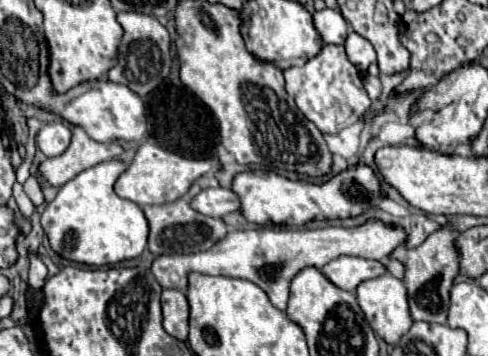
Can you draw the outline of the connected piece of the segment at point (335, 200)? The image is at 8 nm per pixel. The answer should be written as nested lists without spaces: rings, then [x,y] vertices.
[[[356,165],[340,171],[324,185],[314,185],[308,181],[292,181],[274,171],[244,171],[238,173],[232,181],[232,191],[242,201],[242,215],[250,223],[258,225],[286,225],[300,227],[308,221],[332,221],[332,219],[348,219],[366,213],[384,199],[382,181],[378,179],[374,167]]]

